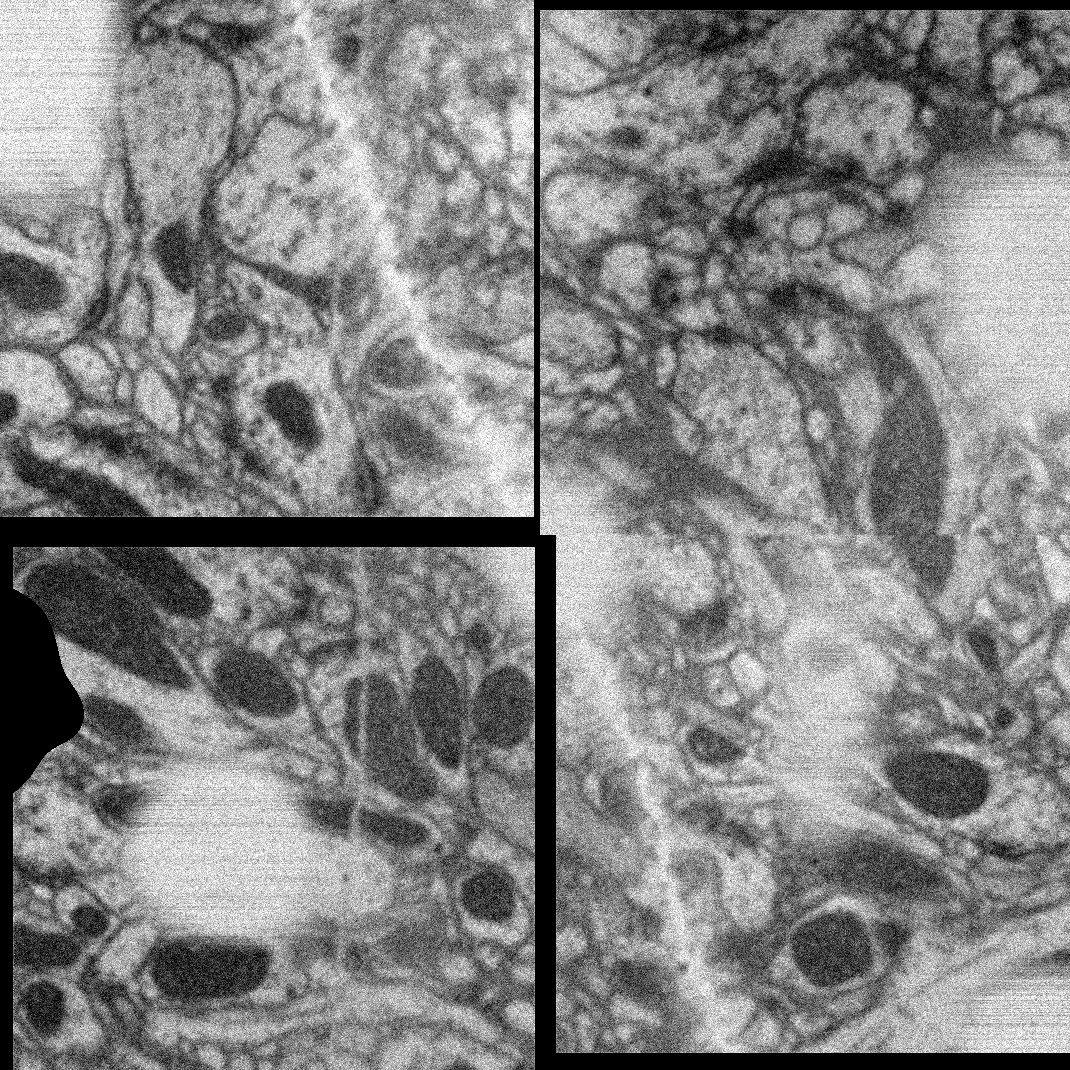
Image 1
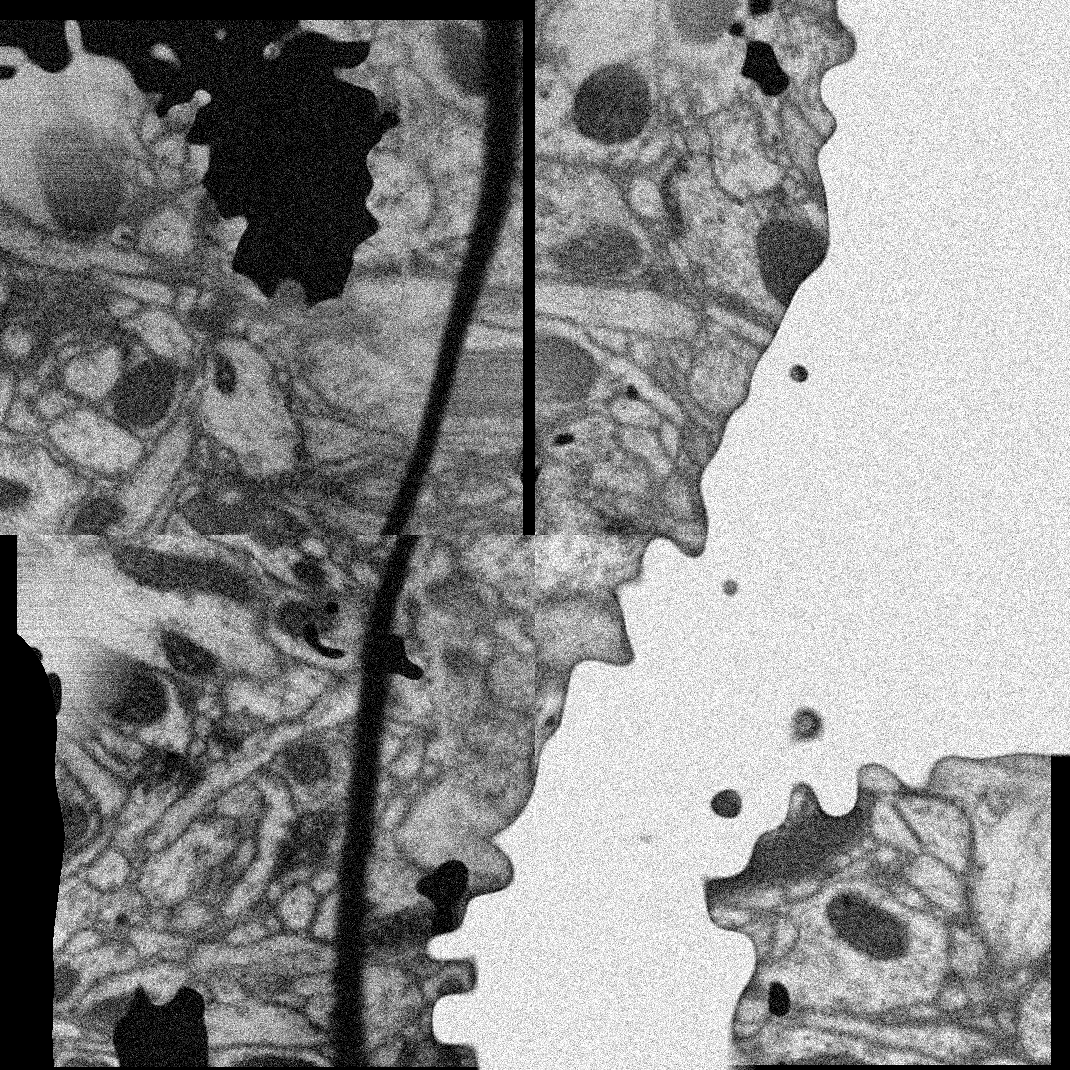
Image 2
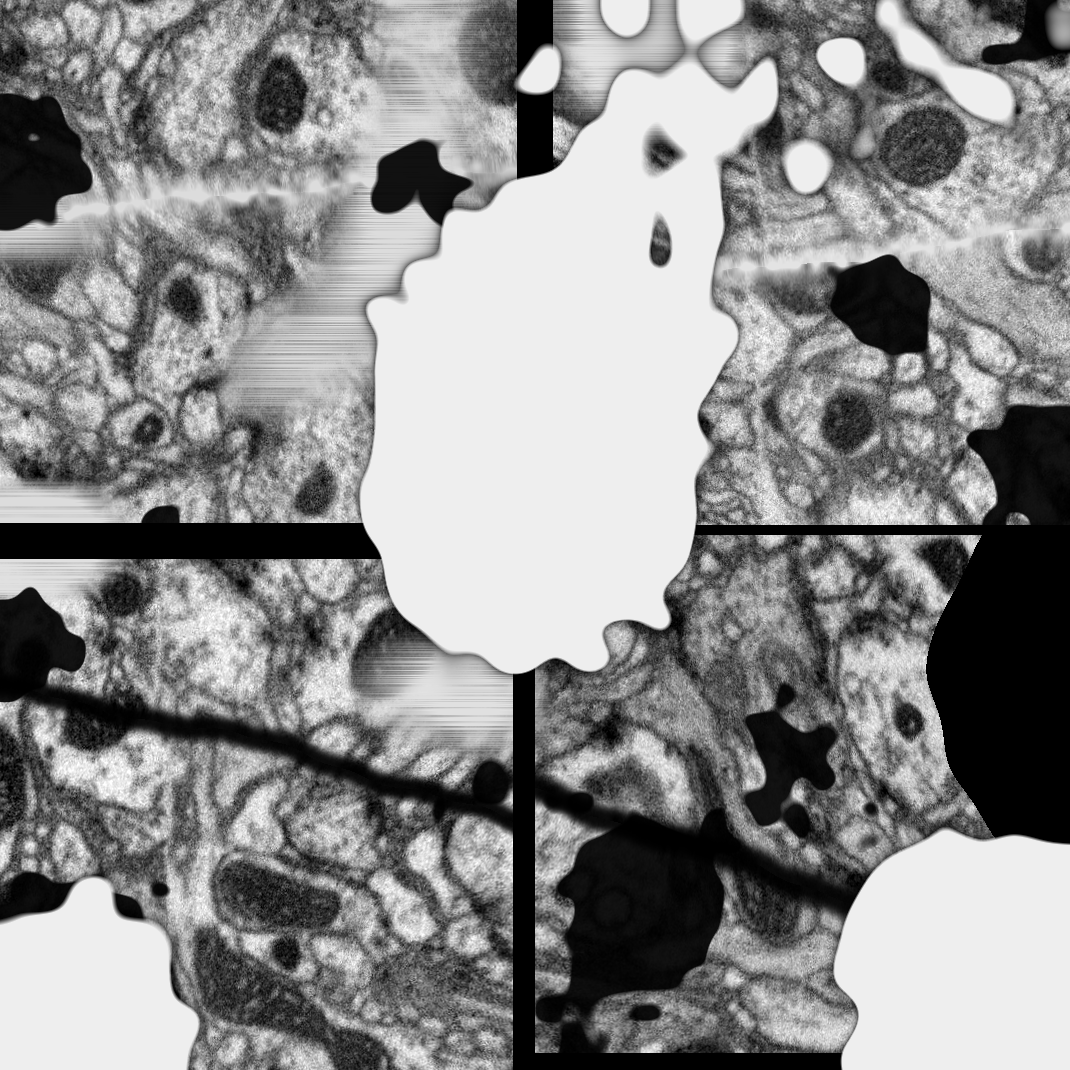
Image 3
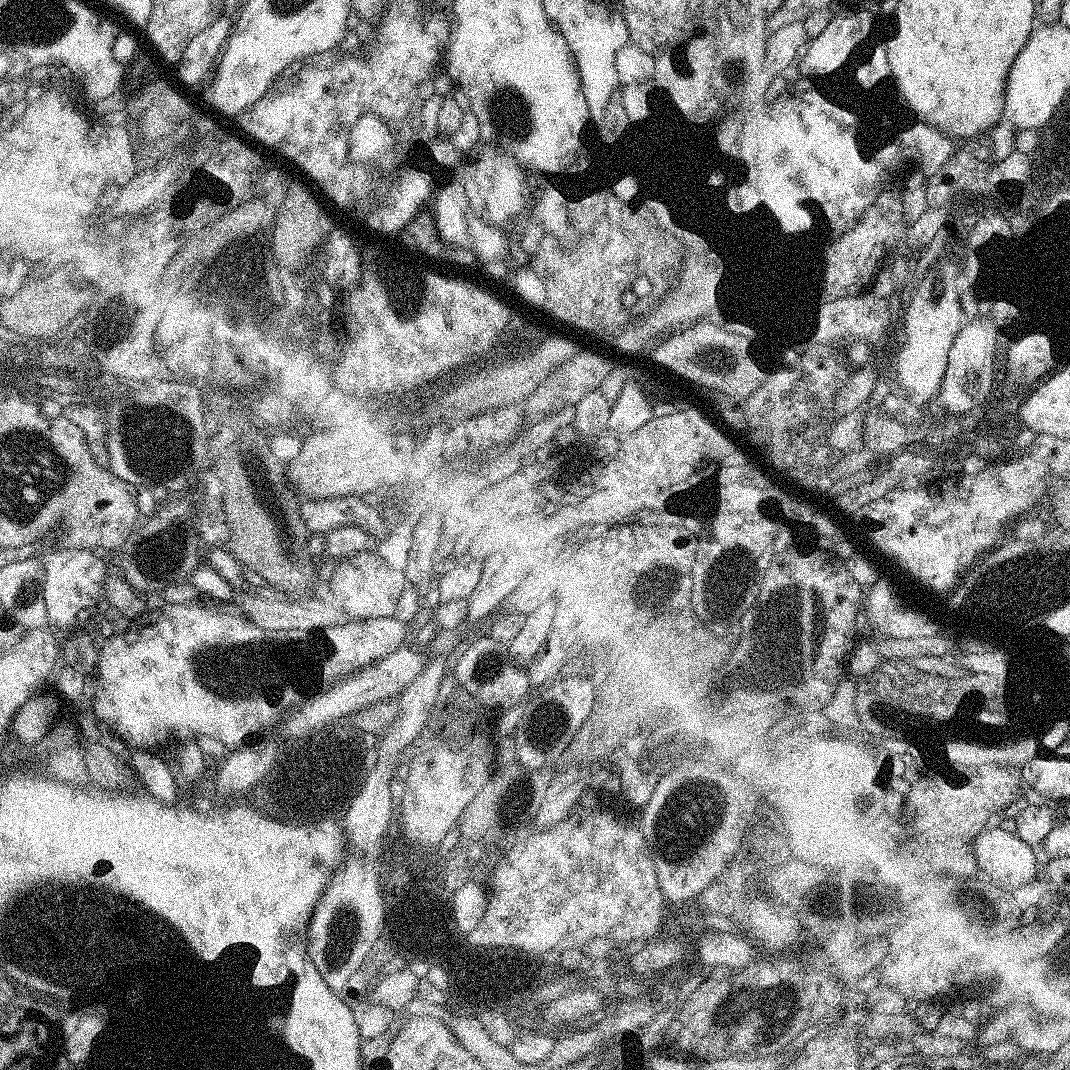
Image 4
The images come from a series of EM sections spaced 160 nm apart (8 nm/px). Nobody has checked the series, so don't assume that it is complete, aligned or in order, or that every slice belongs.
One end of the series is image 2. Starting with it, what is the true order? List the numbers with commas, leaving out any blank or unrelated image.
2, 4, 1, 3

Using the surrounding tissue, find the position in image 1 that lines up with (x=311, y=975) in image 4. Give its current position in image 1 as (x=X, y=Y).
(x=848, y=998)

